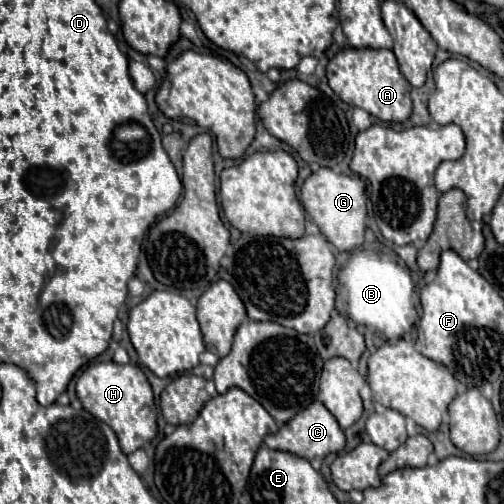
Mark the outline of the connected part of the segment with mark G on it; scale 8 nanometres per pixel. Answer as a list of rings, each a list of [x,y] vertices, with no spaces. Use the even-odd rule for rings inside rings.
[[[320,167],[302,183],[300,199],[322,235],[336,245],[338,251],[352,251],[356,245],[362,245],[366,229],[366,183],[358,175],[342,175]]]

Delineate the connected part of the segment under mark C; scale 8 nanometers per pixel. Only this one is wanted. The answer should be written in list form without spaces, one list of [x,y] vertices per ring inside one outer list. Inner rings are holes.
[[[314,401],[314,405],[308,405],[306,409],[302,409],[302,413],[296,413],[276,433],[266,435],[264,437],[264,443],[270,449],[290,451],[290,453],[294,453],[294,455],[304,457],[304,459],[310,461],[314,457],[326,457],[330,453],[342,451],[344,445],[346,445],[346,437],[344,437],[344,431],[340,429],[338,421],[334,419],[334,415],[320,401]]]

